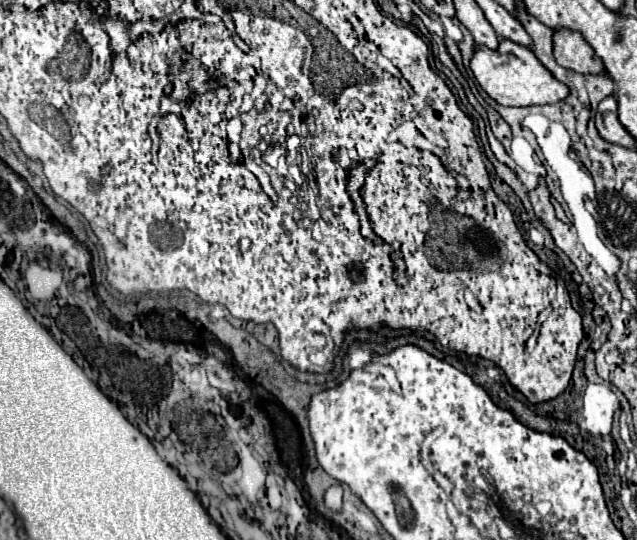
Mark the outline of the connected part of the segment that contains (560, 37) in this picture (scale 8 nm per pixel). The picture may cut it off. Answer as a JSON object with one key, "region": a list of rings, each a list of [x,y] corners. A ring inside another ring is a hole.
{"region":[[[570,28],[554,30],[554,60],[570,70],[580,74],[600,74],[604,72],[602,60],[594,54],[590,44],[584,40],[580,32]]]}

